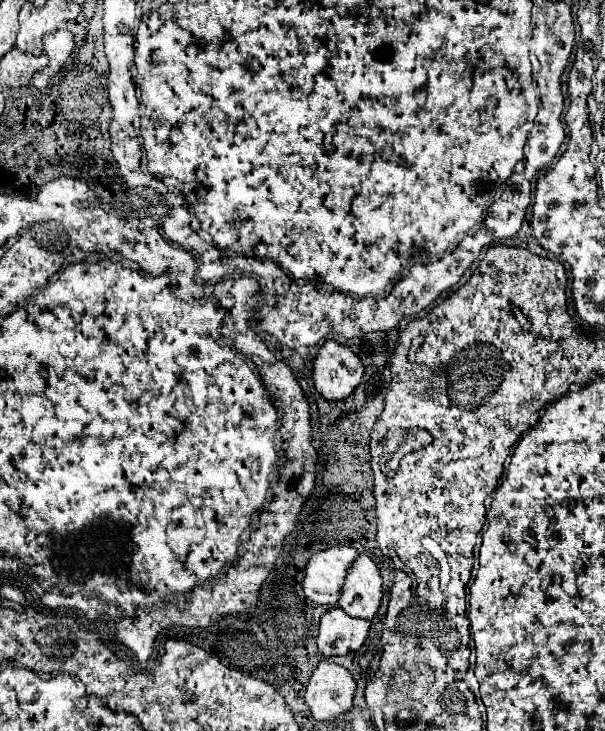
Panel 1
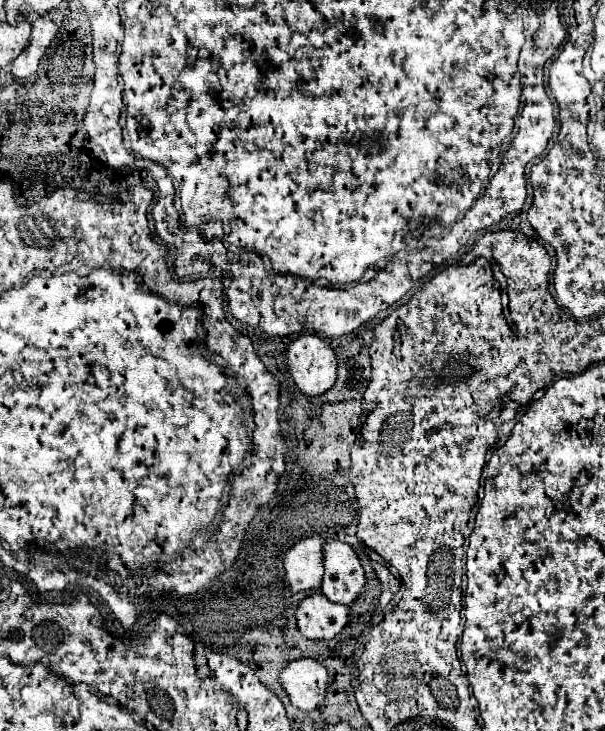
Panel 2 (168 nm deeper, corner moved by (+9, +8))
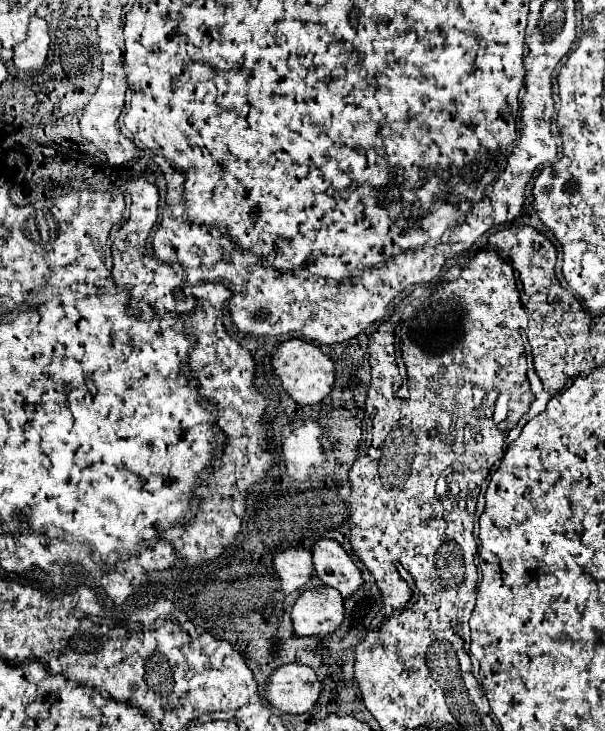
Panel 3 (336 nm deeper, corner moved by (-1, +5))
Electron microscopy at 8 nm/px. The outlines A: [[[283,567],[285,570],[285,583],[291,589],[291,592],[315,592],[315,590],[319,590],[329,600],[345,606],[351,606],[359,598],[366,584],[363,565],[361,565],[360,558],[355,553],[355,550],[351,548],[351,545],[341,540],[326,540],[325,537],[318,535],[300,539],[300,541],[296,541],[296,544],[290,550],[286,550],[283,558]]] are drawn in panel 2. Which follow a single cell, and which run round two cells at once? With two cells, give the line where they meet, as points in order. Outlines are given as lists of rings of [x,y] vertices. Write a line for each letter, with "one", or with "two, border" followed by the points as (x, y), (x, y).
A: two, border (328, 540), (323, 549), (323, 575), (319, 591)

